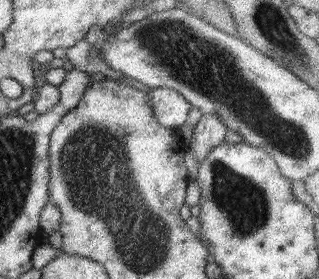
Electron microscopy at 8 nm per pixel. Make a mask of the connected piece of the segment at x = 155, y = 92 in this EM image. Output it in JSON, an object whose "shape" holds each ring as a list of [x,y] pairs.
{"shape":[[[152,88],[147,92],[151,98],[156,120],[166,128],[176,130],[187,119],[190,103],[179,93],[166,88]]]}

